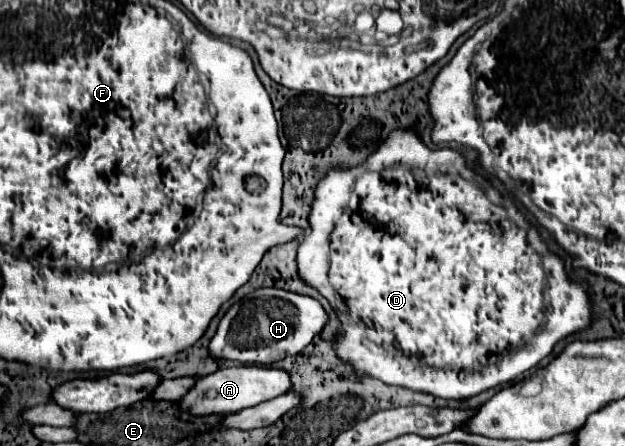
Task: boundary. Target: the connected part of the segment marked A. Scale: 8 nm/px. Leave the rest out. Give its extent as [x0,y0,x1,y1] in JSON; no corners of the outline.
[179,365,291,415]

